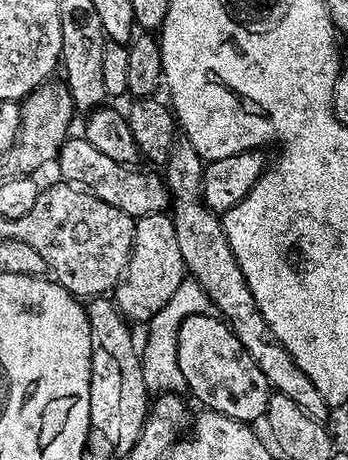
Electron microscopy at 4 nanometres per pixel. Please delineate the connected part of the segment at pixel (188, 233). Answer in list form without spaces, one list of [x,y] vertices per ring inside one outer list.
[[[180,135],[170,147],[168,162],[162,166],[162,176],[168,184],[174,235],[178,235],[178,251],[182,251],[187,276],[204,289],[215,312],[227,321],[234,335],[238,335],[238,343],[242,343],[242,347],[250,351],[250,359],[258,363],[262,375],[266,375],[273,390],[286,395],[286,399],[294,399],[294,403],[298,403],[298,407],[302,407],[302,411],[306,411],[315,421],[327,422],[330,407],[326,399],[322,399],[318,387],[310,383],[310,375],[306,375],[306,371],[302,371],[302,367],[294,363],[286,349],[274,340],[238,267],[238,261],[234,259],[234,251],[230,251],[223,220],[204,206],[202,179],[205,164],[204,158],[198,155],[198,151],[194,151],[194,143],[190,143],[188,137]]]

